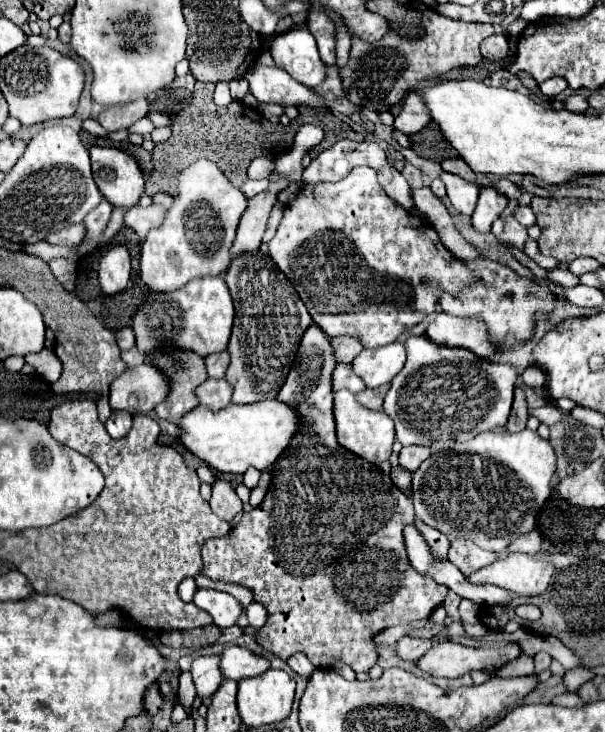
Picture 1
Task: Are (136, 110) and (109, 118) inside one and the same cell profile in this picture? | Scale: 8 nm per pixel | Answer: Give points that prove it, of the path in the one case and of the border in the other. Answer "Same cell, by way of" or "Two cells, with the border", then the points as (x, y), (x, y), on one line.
Same cell, by way of (122, 113)

